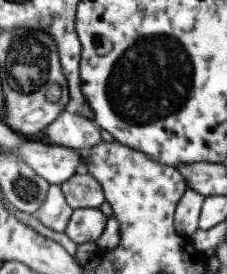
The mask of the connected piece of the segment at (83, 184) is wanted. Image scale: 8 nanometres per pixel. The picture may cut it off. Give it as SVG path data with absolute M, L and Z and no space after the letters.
M84 171L77 172L60 184L60 191L71 210L75 208L98 208L105 202L101 185Z

